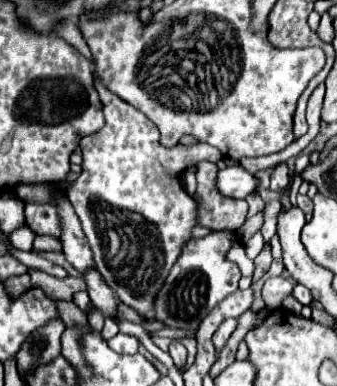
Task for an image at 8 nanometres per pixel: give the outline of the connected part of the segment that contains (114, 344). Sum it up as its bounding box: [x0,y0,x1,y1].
[108,334,138,354]

